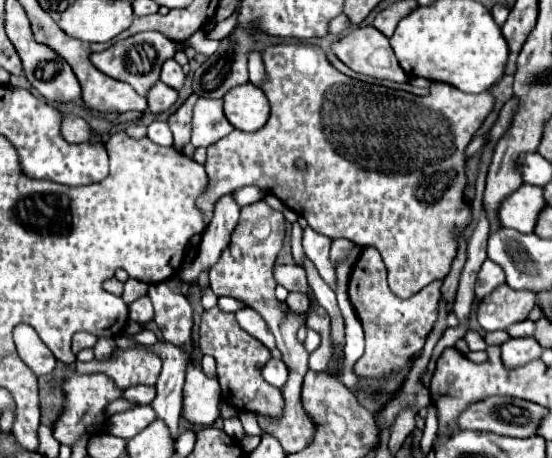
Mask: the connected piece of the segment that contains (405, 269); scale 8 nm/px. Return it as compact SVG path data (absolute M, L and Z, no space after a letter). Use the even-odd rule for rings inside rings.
M284 43L284 45L274 45L264 49L262 53L264 57L264 65L268 71L268 79L262 85L262 91L266 93L268 101L270 101L270 119L268 123L254 131L254 133L242 133L242 131L232 131L230 135L226 135L226 139L214 143L208 147L208 159L206 159L206 173L210 177L210 185L206 189L206 193L196 201L200 209L210 211L214 207L214 203L238 189L238 187L246 187L246 185L256 185L266 193L272 193L274 197L278 197L286 207L290 207L292 211L300 213L308 225L322 233L328 235L332 239L336 237L346 237L358 245L374 245L388 269L388 285L390 289L398 295L398 297L412 297L414 293L418 293L422 287L426 287L428 283L432 283L434 279L444 279L450 271L450 263L456 255L456 247L458 247L458 237L460 231L472 221L472 213L464 201L464 185L466 185L466 175L464 175L464 149L470 143L472 135L476 133L476 129L480 127L480 123L484 121L484 117L490 113L494 99L492 95L486 93L478 93L478 95L470 95L470 93L462 93L460 89L454 89L452 85L442 85L442 83L432 83L430 93L424 97L406 93L406 91L394 91L382 85L370 85L370 83L362 83L356 79L348 79L344 73L340 73L338 69L332 67L332 63L326 57L326 51L316 47L316 45L308 45L308 43ZM296 159L304 159L304 169L296 167Z

